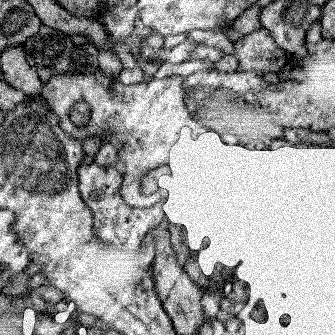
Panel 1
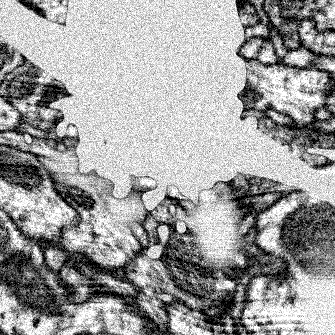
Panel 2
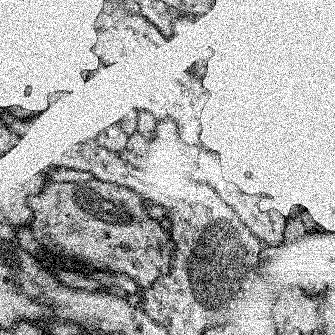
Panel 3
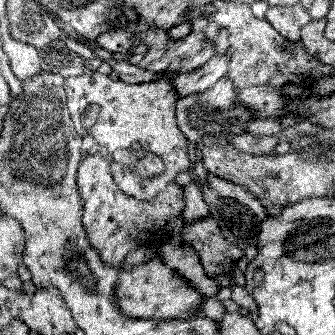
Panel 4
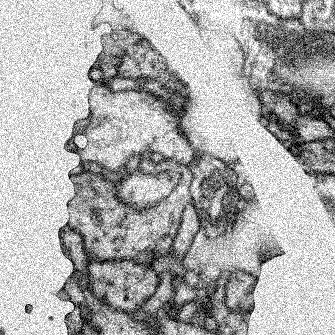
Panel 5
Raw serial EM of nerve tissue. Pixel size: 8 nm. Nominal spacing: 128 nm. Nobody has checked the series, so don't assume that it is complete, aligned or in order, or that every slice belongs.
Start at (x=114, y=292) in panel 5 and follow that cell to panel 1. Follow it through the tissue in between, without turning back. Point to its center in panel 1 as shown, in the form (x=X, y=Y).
(x=178, y=297)

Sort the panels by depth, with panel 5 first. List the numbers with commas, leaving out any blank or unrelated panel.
5, 4, 1, 2, 3

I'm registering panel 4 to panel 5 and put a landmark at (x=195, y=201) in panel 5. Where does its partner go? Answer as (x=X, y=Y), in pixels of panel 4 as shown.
(x=201, y=201)

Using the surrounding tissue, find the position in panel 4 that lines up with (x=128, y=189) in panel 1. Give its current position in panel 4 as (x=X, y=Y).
(x=119, y=180)

